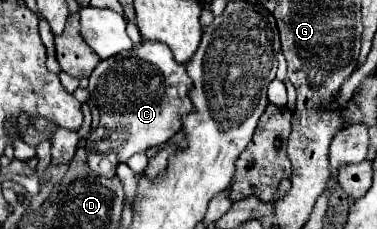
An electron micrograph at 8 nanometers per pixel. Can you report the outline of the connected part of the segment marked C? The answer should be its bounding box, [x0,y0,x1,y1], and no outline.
[86,42,194,178]

